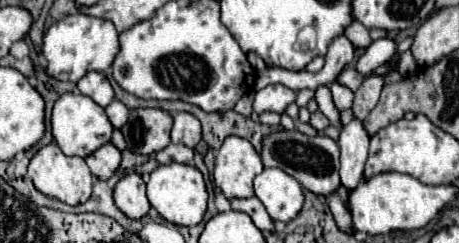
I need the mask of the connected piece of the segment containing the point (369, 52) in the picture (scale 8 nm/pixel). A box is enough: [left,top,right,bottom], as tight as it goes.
[356,39,396,75]

